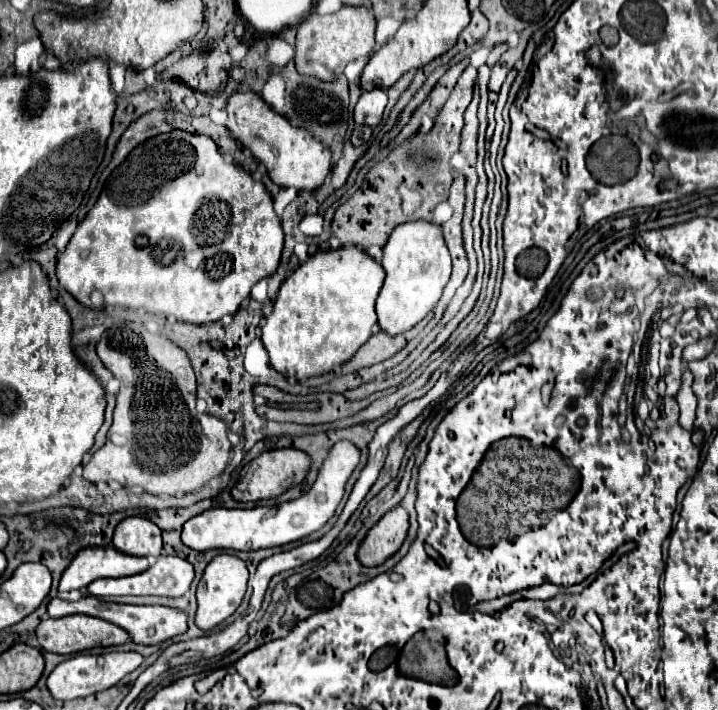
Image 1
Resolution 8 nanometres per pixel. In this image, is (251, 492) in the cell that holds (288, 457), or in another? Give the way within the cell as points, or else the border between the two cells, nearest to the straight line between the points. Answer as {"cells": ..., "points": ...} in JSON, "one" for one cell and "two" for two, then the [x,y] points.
{"cells":"one","points":[[269,470]]}

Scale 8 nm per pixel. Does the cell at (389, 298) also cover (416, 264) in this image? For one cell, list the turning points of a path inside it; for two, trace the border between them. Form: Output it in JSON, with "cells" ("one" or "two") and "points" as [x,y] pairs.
{"cells":"one","points":[[400,277]]}

